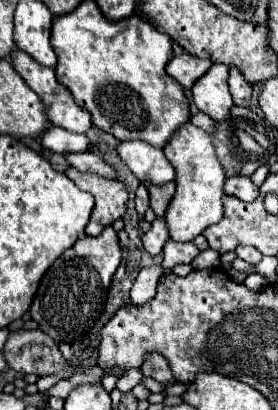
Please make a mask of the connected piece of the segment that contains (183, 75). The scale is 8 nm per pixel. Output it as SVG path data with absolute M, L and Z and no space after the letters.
M183 53L179 57L173 57L169 63L167 63L167 73L177 81L181 83L185 89L191 89L193 83L197 79L201 79L209 67L213 65L211 59L199 59L191 53Z

